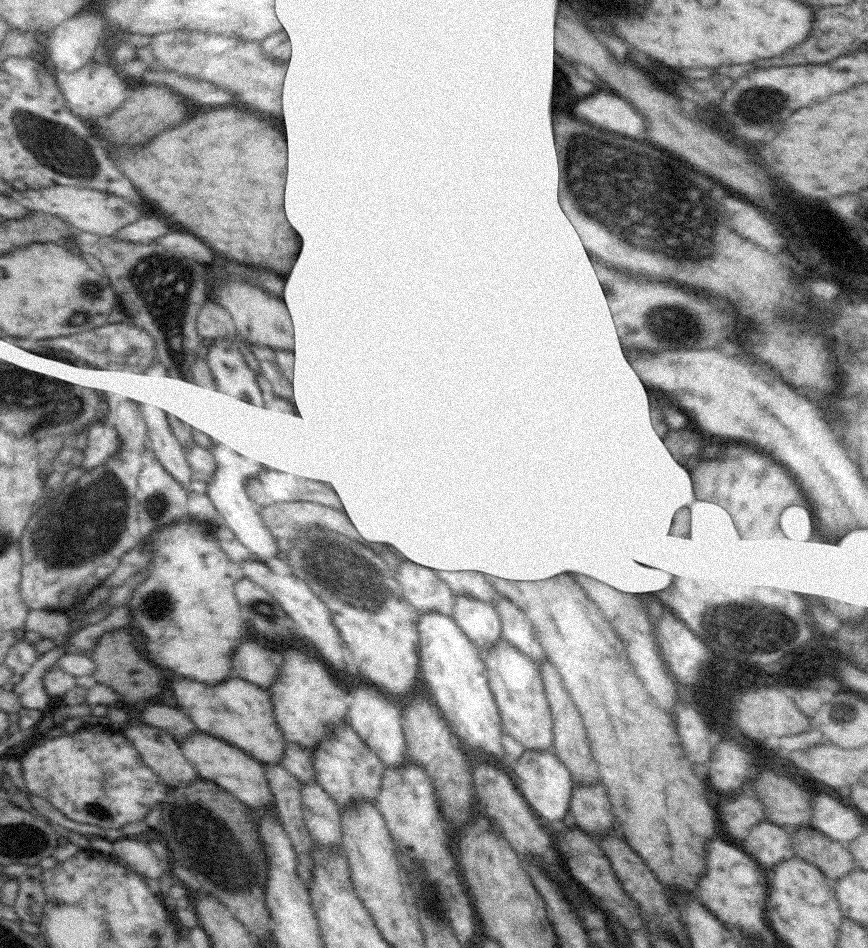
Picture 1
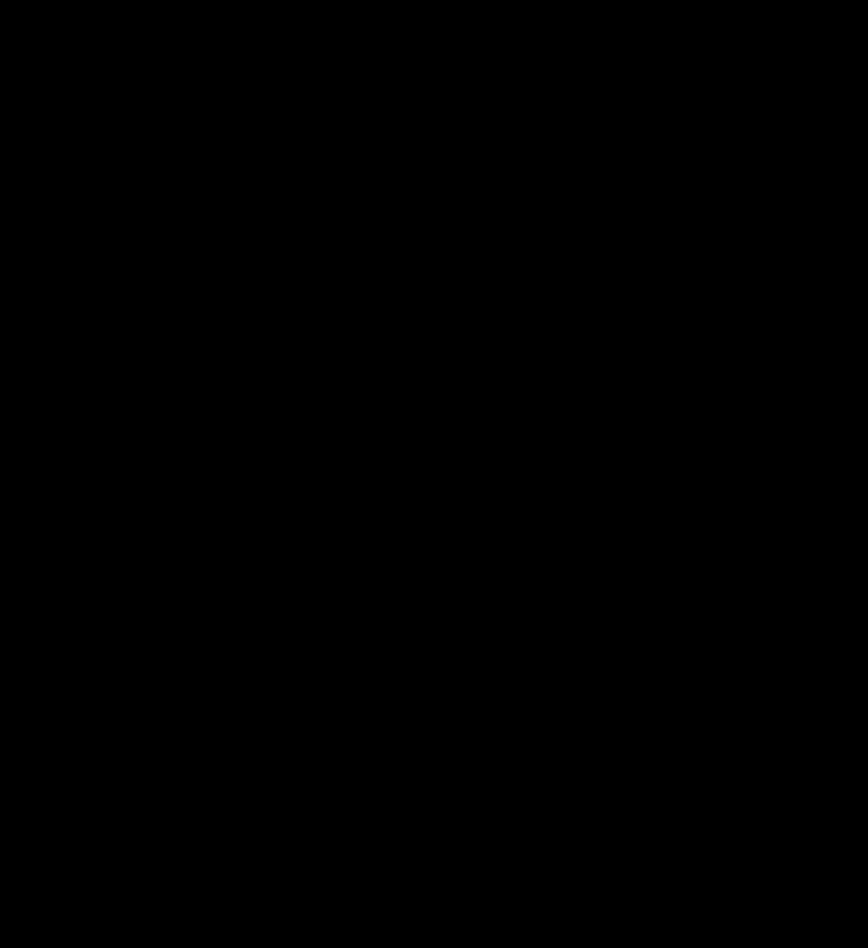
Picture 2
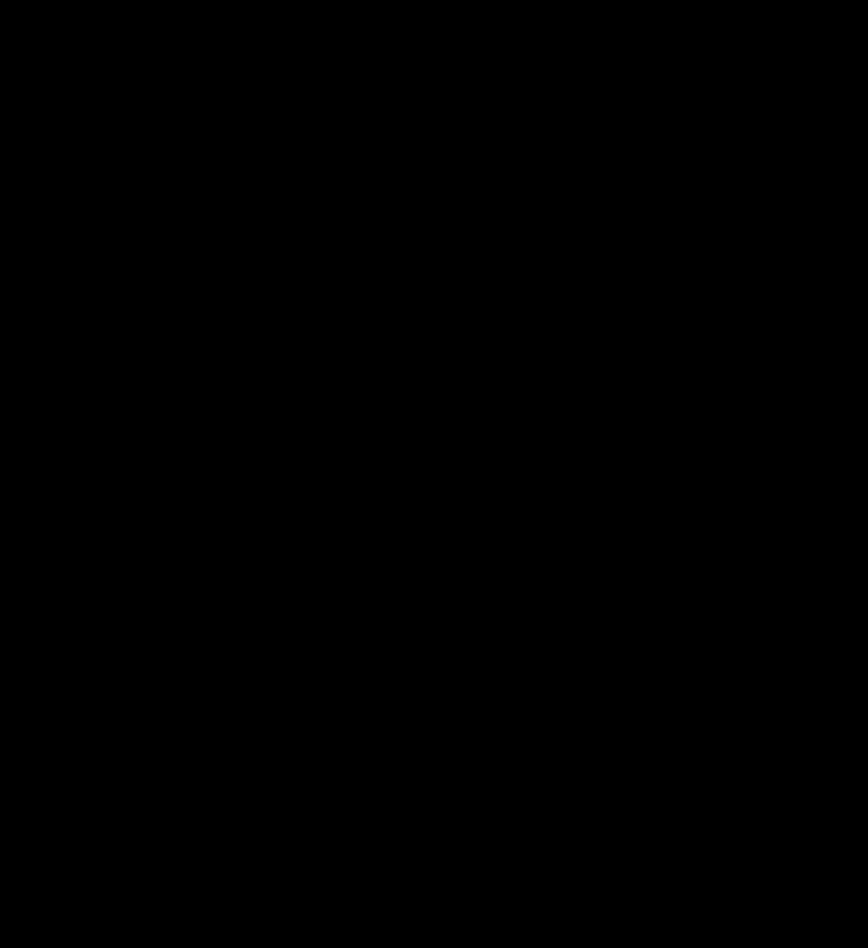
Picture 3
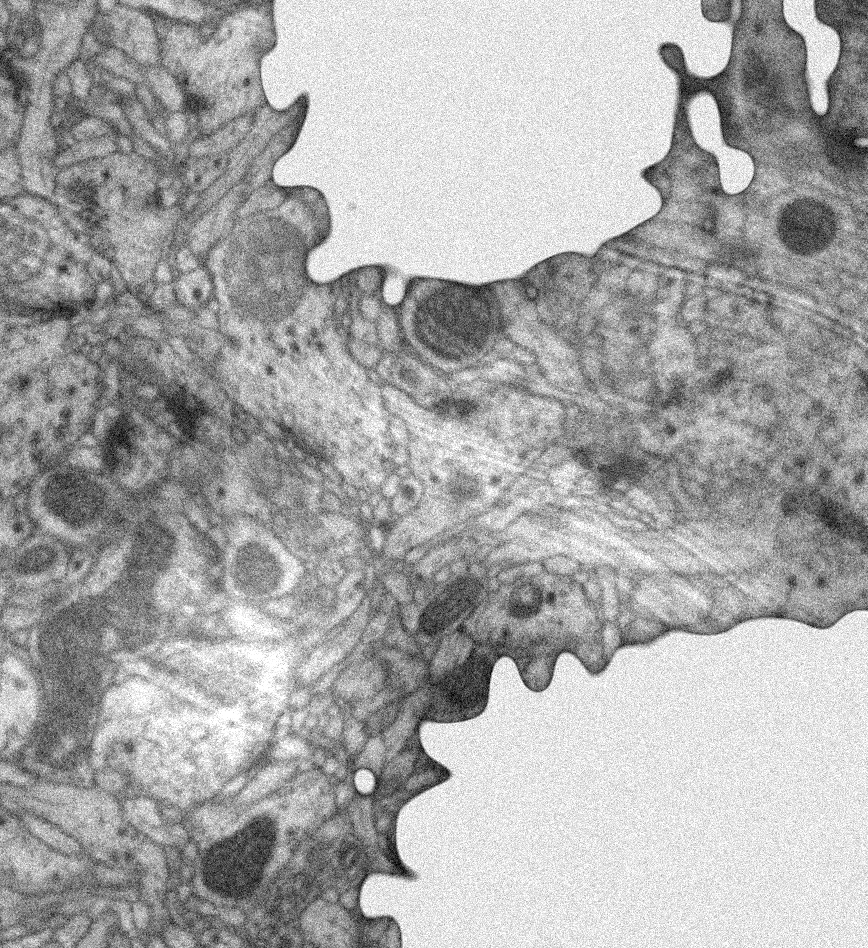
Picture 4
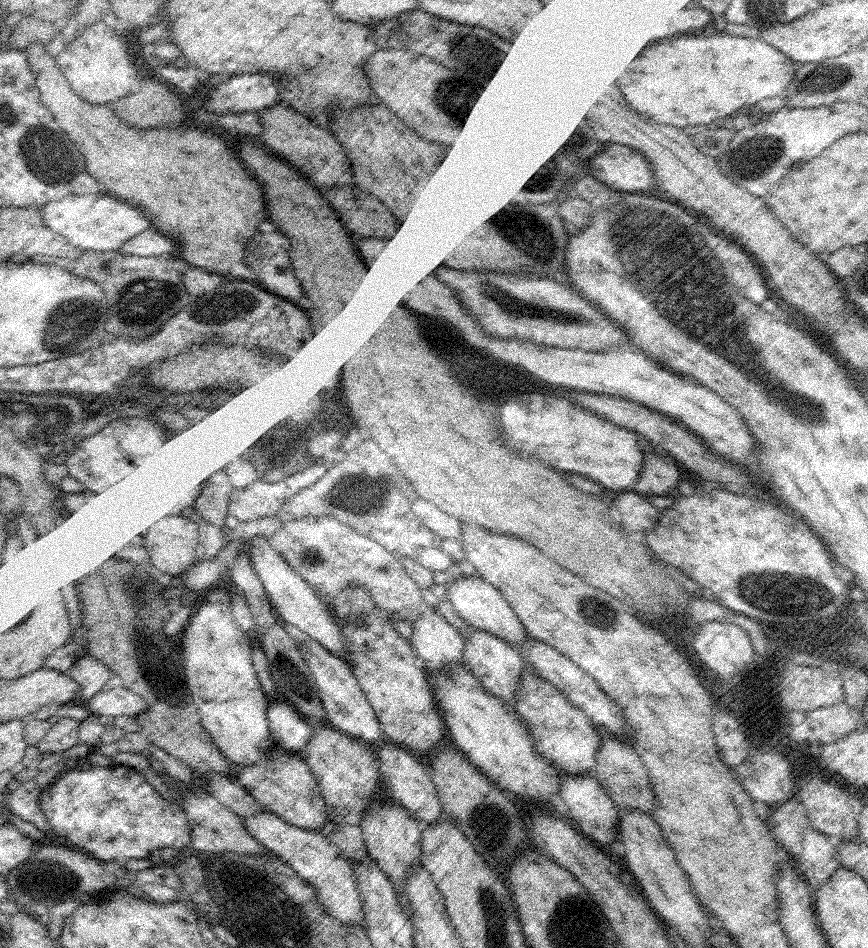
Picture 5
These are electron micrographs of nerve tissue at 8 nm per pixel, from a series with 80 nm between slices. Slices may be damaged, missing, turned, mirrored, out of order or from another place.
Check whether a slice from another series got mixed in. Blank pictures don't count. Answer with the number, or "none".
4

